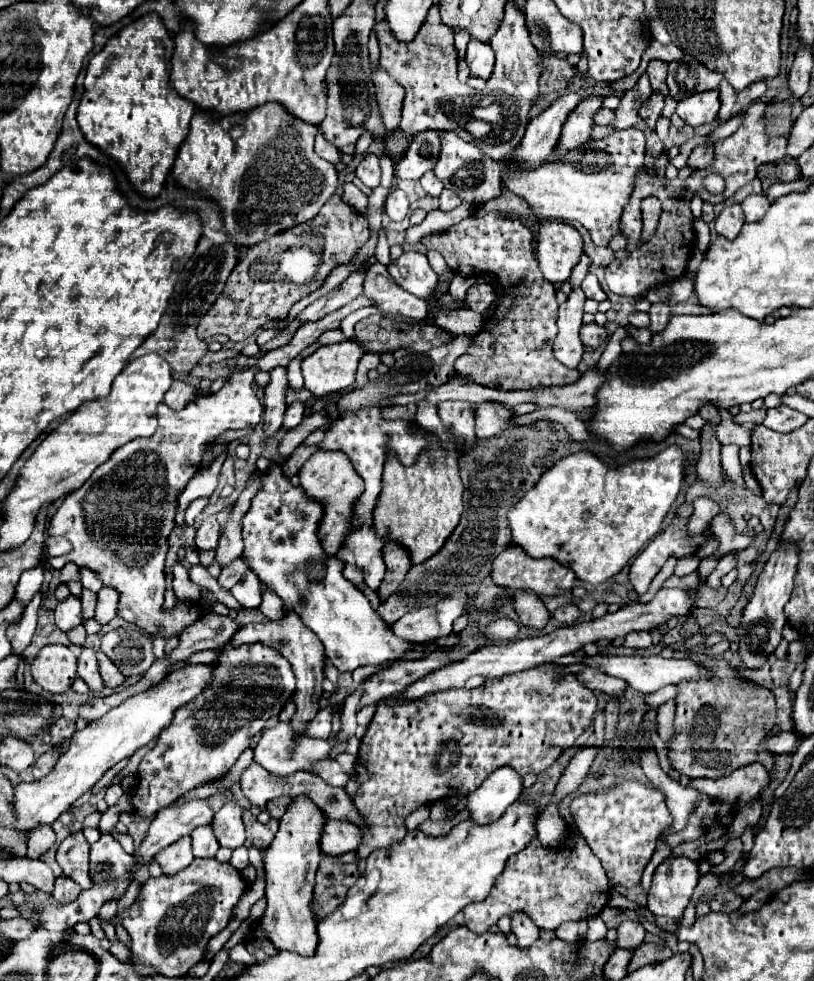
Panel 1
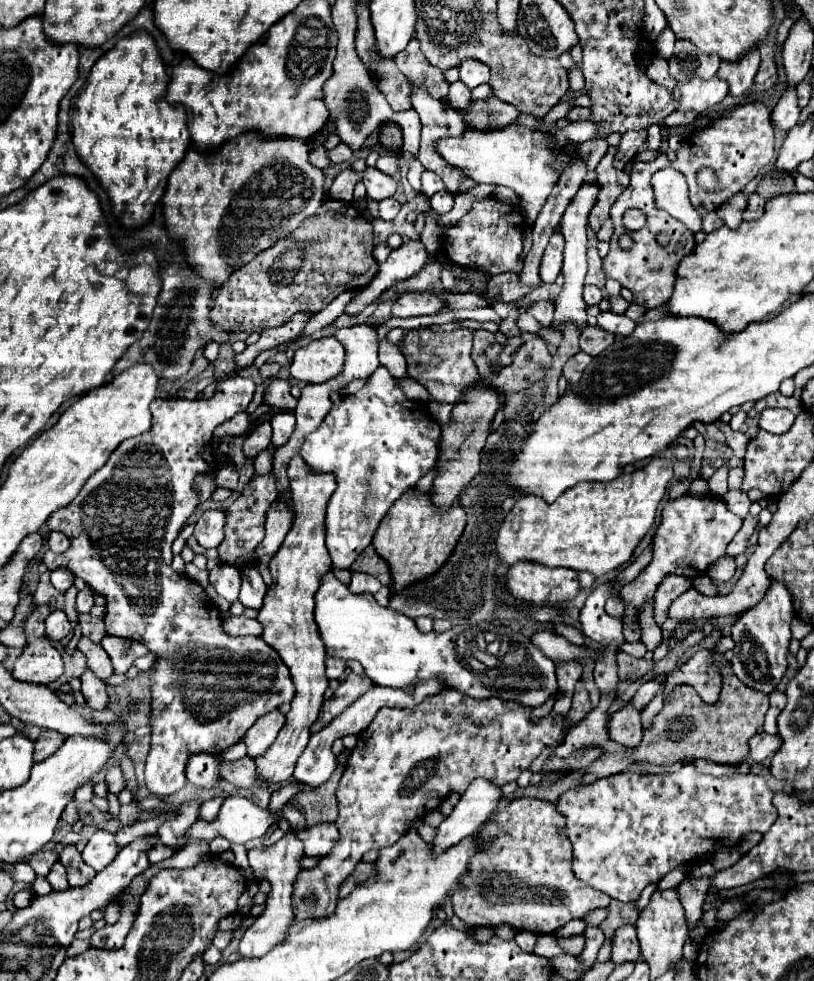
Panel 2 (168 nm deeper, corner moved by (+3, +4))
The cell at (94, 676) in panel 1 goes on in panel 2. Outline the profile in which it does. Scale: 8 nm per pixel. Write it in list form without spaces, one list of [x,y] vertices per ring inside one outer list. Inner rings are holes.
[[[89,668],[81,676],[81,692],[85,696],[85,702],[89,708],[105,708],[107,706],[107,692],[105,692],[105,682],[93,676]]]

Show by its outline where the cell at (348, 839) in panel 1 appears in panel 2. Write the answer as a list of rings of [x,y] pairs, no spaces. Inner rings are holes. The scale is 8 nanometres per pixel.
[[[315,824],[311,828],[305,828],[299,832],[299,838],[305,844],[305,854],[307,856],[327,856],[331,848],[339,840],[339,832],[335,824]]]

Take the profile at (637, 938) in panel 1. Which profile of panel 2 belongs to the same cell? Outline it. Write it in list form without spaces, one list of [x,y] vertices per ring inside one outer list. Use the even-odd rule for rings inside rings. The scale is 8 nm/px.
[[[623,924],[621,928],[617,928],[615,936],[613,936],[613,954],[611,960],[615,964],[621,962],[637,962],[639,960],[639,942],[637,942],[637,932],[635,926],[631,924]]]

